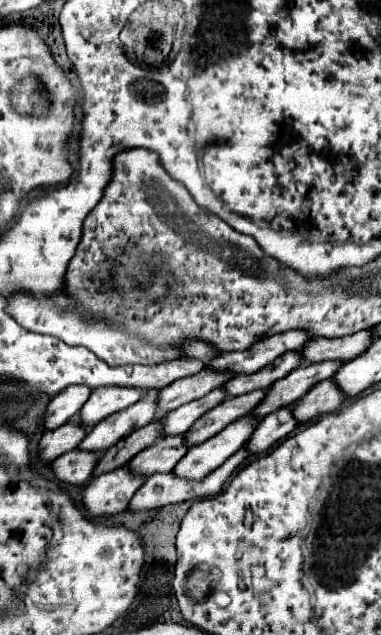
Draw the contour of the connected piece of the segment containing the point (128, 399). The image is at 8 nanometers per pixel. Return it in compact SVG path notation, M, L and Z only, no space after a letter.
M96 388L80 410L80 426L92 430L100 420L136 404L146 392L140 388Z

